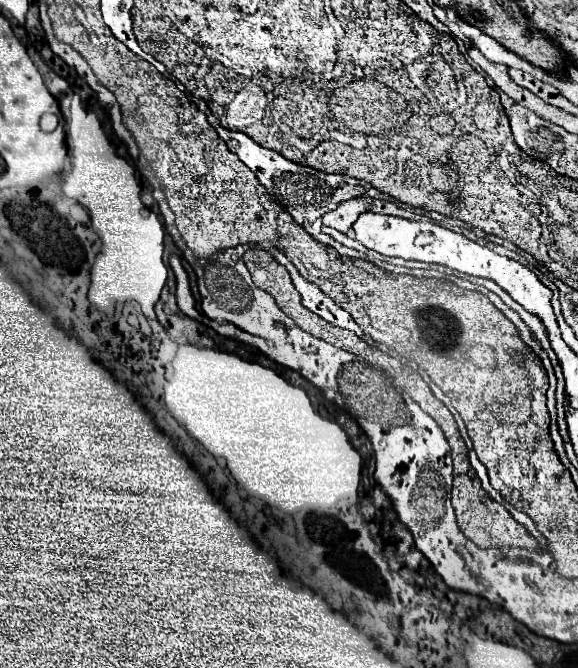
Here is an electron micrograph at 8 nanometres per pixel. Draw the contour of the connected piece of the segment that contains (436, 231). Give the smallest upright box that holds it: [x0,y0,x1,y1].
[352,212,554,322]

